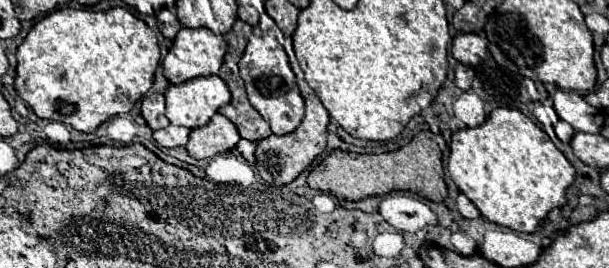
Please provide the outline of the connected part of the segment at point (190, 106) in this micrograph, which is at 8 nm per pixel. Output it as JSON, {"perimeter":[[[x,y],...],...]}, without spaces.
{"perimeter":[[[202,75],[180,85],[168,85],[164,97],[168,121],[188,129],[206,125],[220,107],[230,103],[230,91],[218,75]]]}

